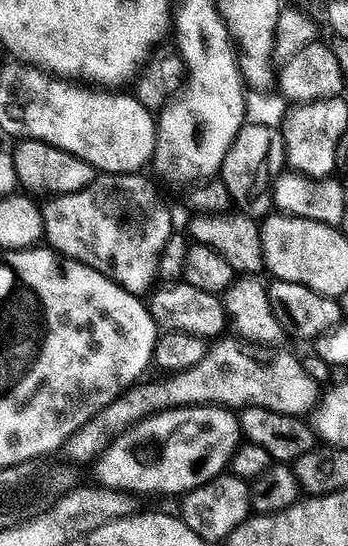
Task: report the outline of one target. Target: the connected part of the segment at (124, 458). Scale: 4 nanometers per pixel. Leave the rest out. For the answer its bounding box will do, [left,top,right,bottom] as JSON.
[95,400,234,495]

